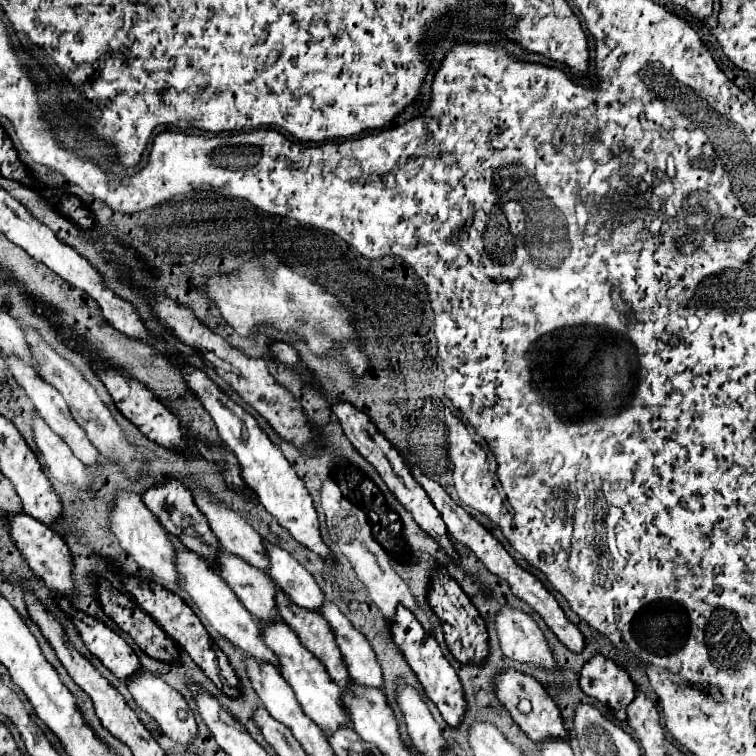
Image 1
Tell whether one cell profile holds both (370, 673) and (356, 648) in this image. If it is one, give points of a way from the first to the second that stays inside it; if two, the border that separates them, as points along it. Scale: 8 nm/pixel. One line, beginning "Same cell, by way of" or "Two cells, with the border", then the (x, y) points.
Same cell, by way of (356, 663)

